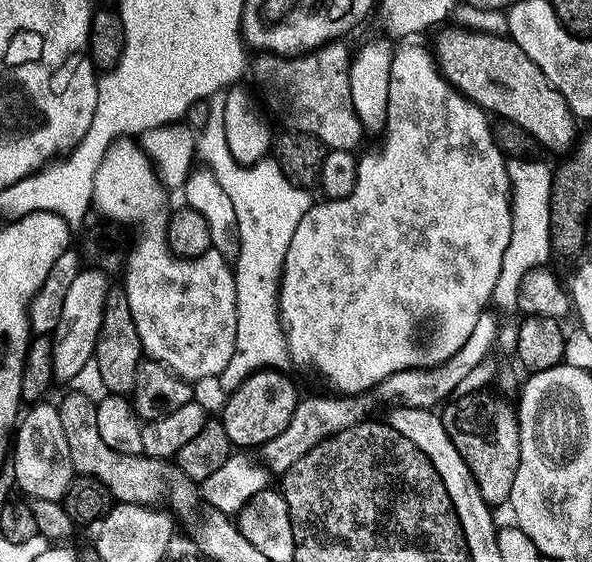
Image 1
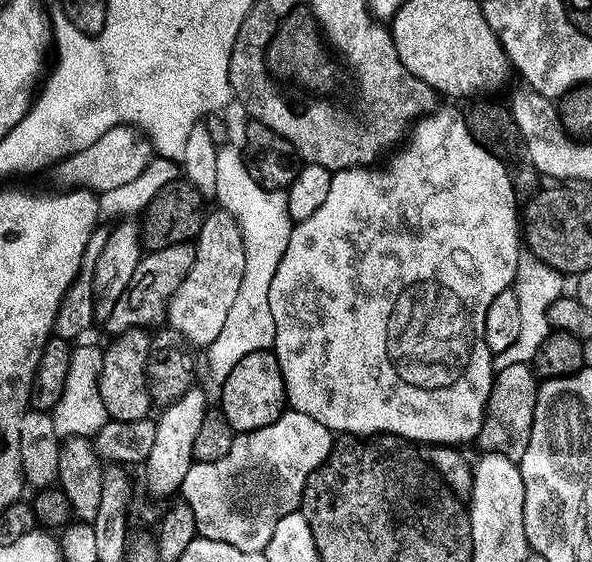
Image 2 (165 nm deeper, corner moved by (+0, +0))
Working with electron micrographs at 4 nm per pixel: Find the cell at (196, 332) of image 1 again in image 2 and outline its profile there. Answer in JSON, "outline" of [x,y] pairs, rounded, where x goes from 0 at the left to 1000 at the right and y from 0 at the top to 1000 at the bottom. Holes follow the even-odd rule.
{"outline":[[[353,375],[345,386],[338,418],[328,429],[328,473],[321,473],[314,502],[307,502],[307,509],[301,509],[287,530],[280,557],[282,582],[319,614],[350,616],[361,609],[361,601],[368,601],[375,580],[382,580],[382,559],[389,559],[395,548],[395,530],[402,530],[409,480],[416,480],[416,445],[402,395],[387,377],[363,375]]]}

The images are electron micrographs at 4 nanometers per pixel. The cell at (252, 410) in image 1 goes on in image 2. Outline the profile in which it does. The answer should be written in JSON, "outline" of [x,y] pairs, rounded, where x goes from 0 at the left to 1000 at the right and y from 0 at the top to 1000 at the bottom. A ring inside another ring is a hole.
{"outline":[[[444,619],[429,623],[429,630],[416,630],[416,637],[402,642],[402,651],[389,658],[389,665],[370,685],[372,714],[368,724],[382,737],[382,751],[389,751],[394,770],[427,769],[443,758],[456,758],[473,742],[483,726],[480,674],[470,651],[465,626]]]}

